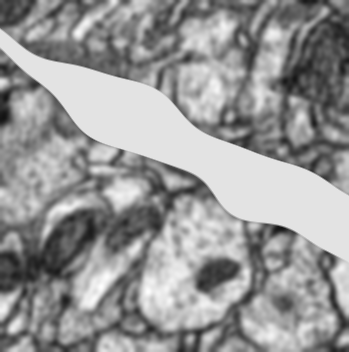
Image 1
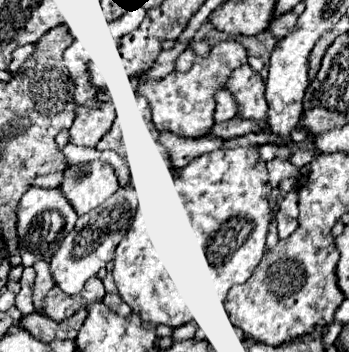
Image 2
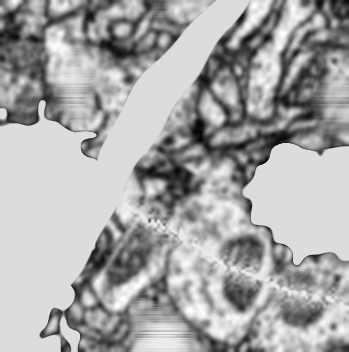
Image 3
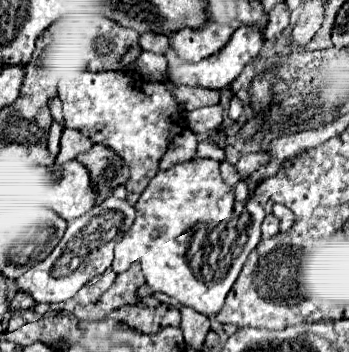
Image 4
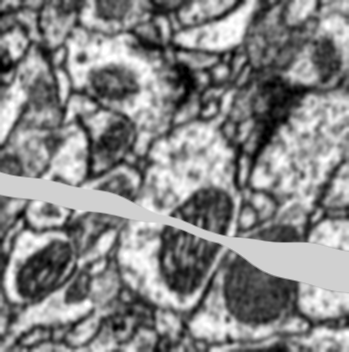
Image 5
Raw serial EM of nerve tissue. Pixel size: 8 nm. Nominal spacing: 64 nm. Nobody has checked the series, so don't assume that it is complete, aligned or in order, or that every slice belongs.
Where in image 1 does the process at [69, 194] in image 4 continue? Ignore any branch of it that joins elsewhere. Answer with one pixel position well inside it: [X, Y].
[122, 189]

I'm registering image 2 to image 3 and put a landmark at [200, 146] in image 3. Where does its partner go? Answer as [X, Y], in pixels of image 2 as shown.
[216, 133]

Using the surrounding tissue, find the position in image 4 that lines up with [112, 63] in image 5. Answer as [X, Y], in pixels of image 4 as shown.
[103, 105]

